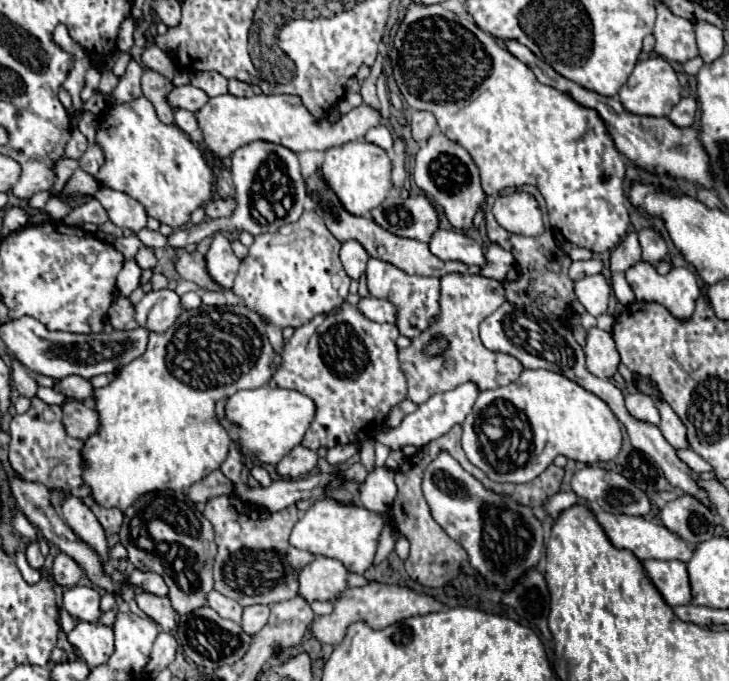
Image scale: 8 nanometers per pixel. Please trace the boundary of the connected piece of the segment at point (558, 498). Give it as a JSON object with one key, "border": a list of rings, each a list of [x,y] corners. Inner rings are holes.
{"border":[[[557,492],[555,496],[551,496],[551,498],[547,500],[545,508],[547,508],[549,516],[555,520],[555,518],[559,516],[559,512],[563,512],[565,508],[569,508],[569,506],[573,506],[573,504],[581,504],[581,500],[579,500],[575,494],[571,494],[571,492]]]}

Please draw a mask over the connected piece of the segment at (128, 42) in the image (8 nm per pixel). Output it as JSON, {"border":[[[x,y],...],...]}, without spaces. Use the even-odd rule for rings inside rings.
{"border":[[[131,15],[127,17],[121,24],[117,37],[117,49],[122,52],[129,52],[135,45],[133,33],[135,30],[135,22]]]}

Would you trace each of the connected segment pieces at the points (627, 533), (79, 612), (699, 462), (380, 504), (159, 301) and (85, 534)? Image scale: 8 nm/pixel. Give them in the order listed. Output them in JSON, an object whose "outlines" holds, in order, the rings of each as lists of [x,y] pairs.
{"outlines":[[[[597,512],[595,516],[597,516],[599,524],[605,528],[605,532],[609,536],[609,540],[613,542],[613,546],[631,550],[639,560],[655,558],[655,560],[681,560],[681,562],[689,562],[689,558],[693,556],[693,548],[683,538],[679,538],[677,534],[667,530],[663,524],[645,520],[641,516],[625,516],[625,514],[615,516],[615,514],[609,514],[609,512]]],[[[73,586],[63,592],[63,608],[77,620],[95,622],[103,616],[99,608],[99,590],[93,586]]],[[[677,450],[677,456],[693,470],[693,472],[711,472],[711,466],[693,450]]],[[[375,466],[371,472],[367,472],[367,478],[359,486],[357,500],[373,512],[387,514],[389,506],[395,498],[395,482],[393,482],[393,470]]],[[[151,290],[143,296],[143,300],[135,306],[135,320],[139,326],[147,328],[149,332],[165,332],[183,312],[181,298],[175,290]]],[[[71,496],[65,500],[61,514],[63,514],[65,524],[77,534],[77,538],[81,538],[93,550],[97,550],[97,554],[101,554],[103,560],[111,560],[107,534],[105,534],[103,526],[97,522],[95,514],[89,510],[89,506],[85,506],[81,500]]]]}

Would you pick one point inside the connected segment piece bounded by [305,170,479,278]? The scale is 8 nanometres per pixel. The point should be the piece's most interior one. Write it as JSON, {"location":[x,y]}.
{"location":[413,257]}

